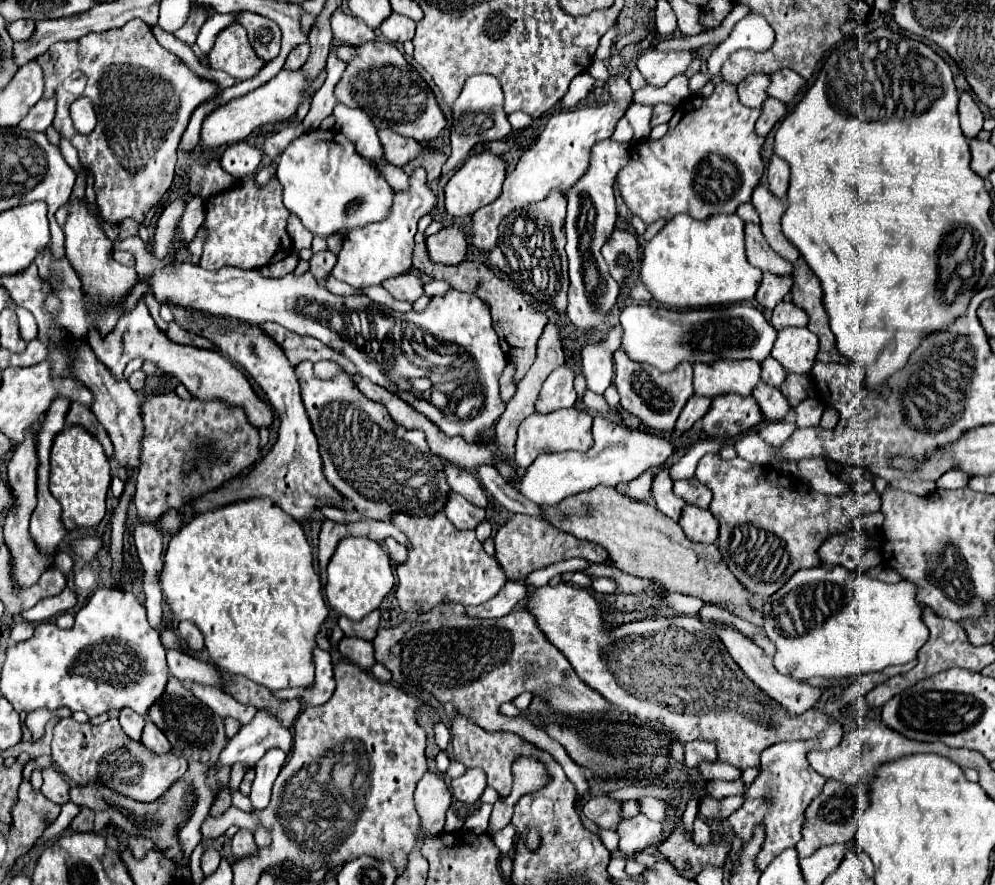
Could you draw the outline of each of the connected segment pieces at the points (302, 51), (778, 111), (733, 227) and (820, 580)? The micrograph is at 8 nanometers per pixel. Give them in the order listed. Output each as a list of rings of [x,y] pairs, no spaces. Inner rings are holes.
[[[299,44],[297,48],[291,50],[291,54],[287,56],[283,68],[285,70],[297,70],[297,68],[301,68],[305,64],[307,56],[309,56],[309,44]]]
[[[767,98],[767,100],[763,102],[761,116],[759,116],[757,124],[755,124],[755,132],[757,132],[759,136],[767,136],[769,130],[785,116],[785,112],[787,112],[787,108],[785,108],[783,102],[779,102],[779,100],[775,100],[775,98]]]
[[[689,214],[671,218],[643,248],[639,270],[639,278],[653,300],[667,308],[699,308],[751,300],[761,284],[761,276],[763,272],[745,258],[743,220],[737,214],[717,214],[707,220],[695,220]]]
[[[821,564],[817,568],[795,572],[789,582],[763,604],[763,630],[777,648],[773,656],[777,672],[795,680],[809,680],[813,676],[847,678],[915,660],[917,652],[929,638],[929,630],[921,620],[921,606],[917,604],[915,594],[917,586],[909,580],[887,584],[869,576],[853,574],[841,566]],[[803,586],[813,588],[813,604],[821,610],[823,622],[801,636],[785,636],[777,628],[775,614],[771,612],[773,604]]]

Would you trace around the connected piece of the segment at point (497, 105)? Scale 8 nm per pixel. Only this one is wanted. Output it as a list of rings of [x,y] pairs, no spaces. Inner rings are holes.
[[[475,74],[471,76],[457,102],[451,106],[453,110],[453,126],[451,126],[451,156],[447,158],[442,174],[449,174],[467,156],[467,152],[479,144],[489,140],[503,140],[511,132],[511,124],[507,120],[507,114],[503,112],[503,90],[497,78],[489,74]]]

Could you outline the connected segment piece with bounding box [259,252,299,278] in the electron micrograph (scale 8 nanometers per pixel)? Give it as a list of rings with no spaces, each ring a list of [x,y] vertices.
[[[295,252],[295,254],[289,254],[285,260],[279,260],[279,262],[273,262],[269,266],[261,268],[259,272],[269,278],[281,278],[281,276],[287,276],[289,272],[293,272],[297,268],[297,264],[299,264],[299,254]]]

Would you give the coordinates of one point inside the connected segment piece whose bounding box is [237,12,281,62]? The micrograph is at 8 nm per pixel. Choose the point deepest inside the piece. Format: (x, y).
(264, 36)

